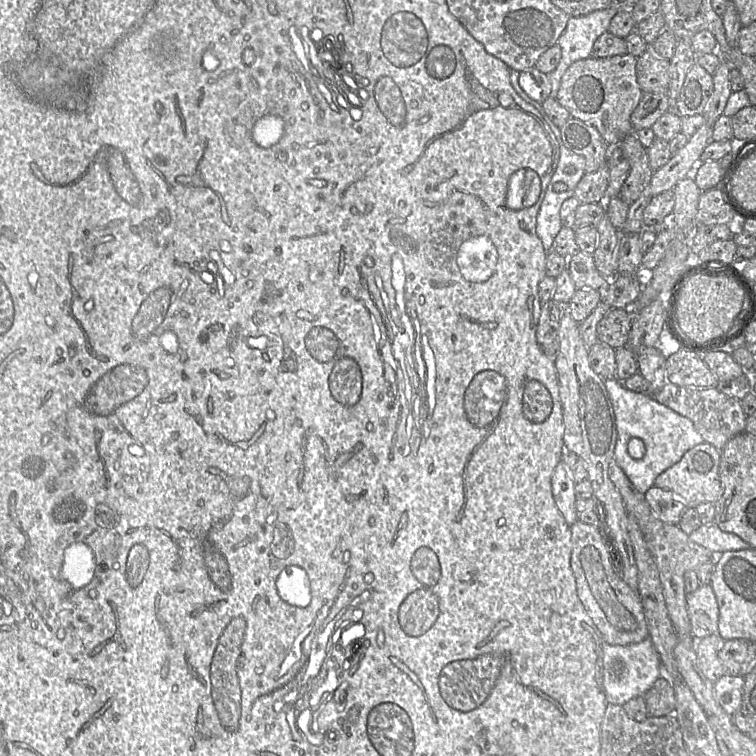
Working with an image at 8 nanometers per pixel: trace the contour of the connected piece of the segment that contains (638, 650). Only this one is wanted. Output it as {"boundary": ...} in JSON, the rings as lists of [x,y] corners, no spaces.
{"boundary":[[[650,638],[624,646],[603,644],[603,689],[608,704],[622,706],[632,698],[642,697],[662,675],[660,657]]]}

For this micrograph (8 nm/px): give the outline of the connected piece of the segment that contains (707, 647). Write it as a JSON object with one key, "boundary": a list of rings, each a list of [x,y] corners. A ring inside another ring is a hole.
{"boundary":[[[713,634],[697,640],[695,644],[698,666],[712,683],[726,674],[718,657],[718,651],[724,641],[718,634]]]}

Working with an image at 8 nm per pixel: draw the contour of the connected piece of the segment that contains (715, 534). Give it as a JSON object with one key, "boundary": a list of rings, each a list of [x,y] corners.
{"boundary":[[[715,523],[701,525],[688,536],[694,543],[703,546],[714,555],[750,548],[750,545],[739,536],[720,530]]]}

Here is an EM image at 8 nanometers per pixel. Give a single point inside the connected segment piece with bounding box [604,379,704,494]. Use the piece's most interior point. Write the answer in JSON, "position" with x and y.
{"position":[667,436]}

